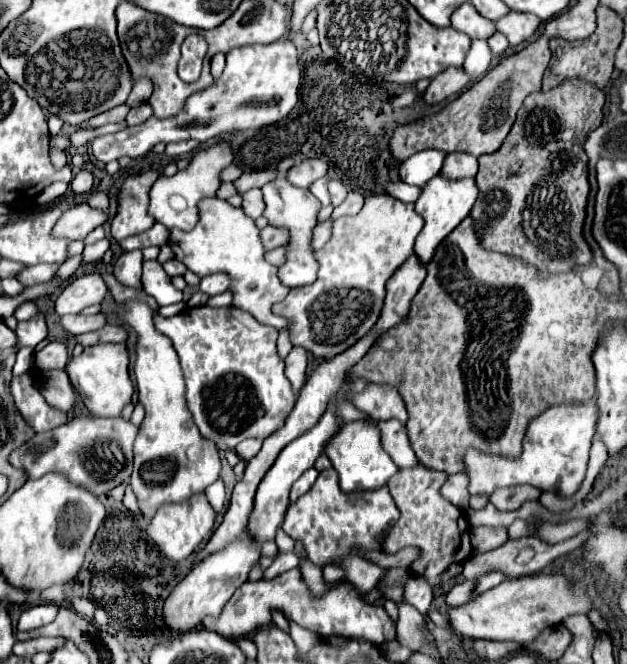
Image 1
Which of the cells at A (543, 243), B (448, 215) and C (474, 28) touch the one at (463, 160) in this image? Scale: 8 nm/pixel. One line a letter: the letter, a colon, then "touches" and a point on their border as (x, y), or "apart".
A: touches (478, 167)
B: touches (456, 179)
C: apart

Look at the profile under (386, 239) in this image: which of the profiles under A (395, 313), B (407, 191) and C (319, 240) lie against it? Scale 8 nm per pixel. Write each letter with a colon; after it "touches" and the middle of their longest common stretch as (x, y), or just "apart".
A: touches (385, 290)
B: touches (400, 200)
C: touches (328, 239)

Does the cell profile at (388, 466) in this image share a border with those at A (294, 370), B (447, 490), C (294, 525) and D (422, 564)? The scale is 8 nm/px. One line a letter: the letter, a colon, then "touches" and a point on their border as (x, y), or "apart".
A: apart
B: apart
C: touches (352, 492)
D: touches (392, 477)

